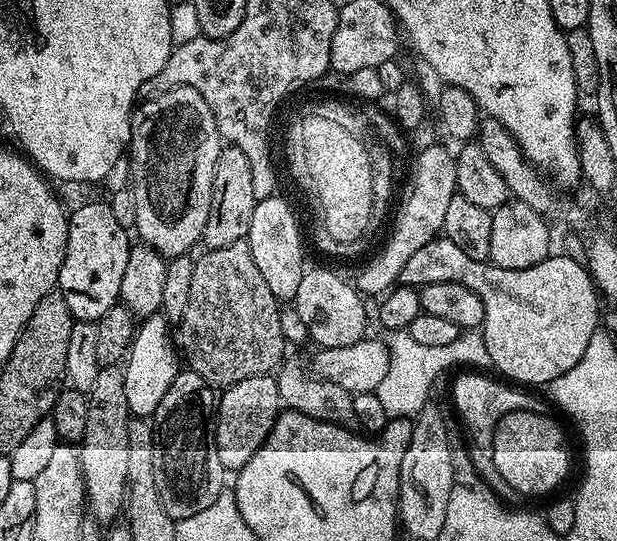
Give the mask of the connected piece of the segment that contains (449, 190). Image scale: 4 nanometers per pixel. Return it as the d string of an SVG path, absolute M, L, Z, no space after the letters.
M438 144L426 150L416 151L417 159L409 170L409 183L405 186L405 195L401 198L401 207L393 218L393 231L385 242L385 247L358 272L355 285L362 295L378 294L384 296L398 285L407 260L423 244L438 237L444 231L443 220L447 217L447 208L457 195L457 177L455 168L457 159L454 151L444 144Z

